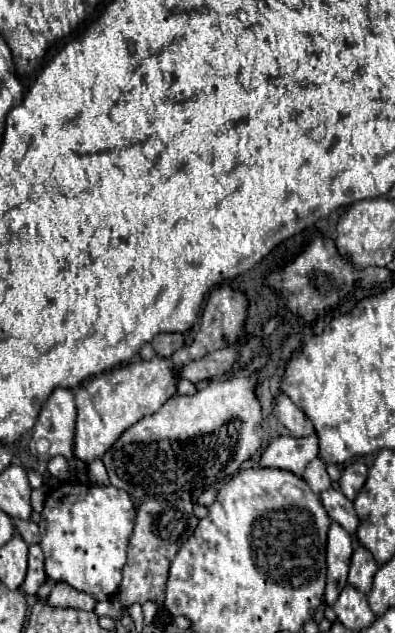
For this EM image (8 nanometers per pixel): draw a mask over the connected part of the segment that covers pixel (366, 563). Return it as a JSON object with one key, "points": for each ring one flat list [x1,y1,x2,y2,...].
{"points":[[360,545,360,547,354,549,354,555,352,555,348,583,352,587,358,587,362,593,370,593,376,569,378,569,378,565,376,565,372,553,366,547]]}

